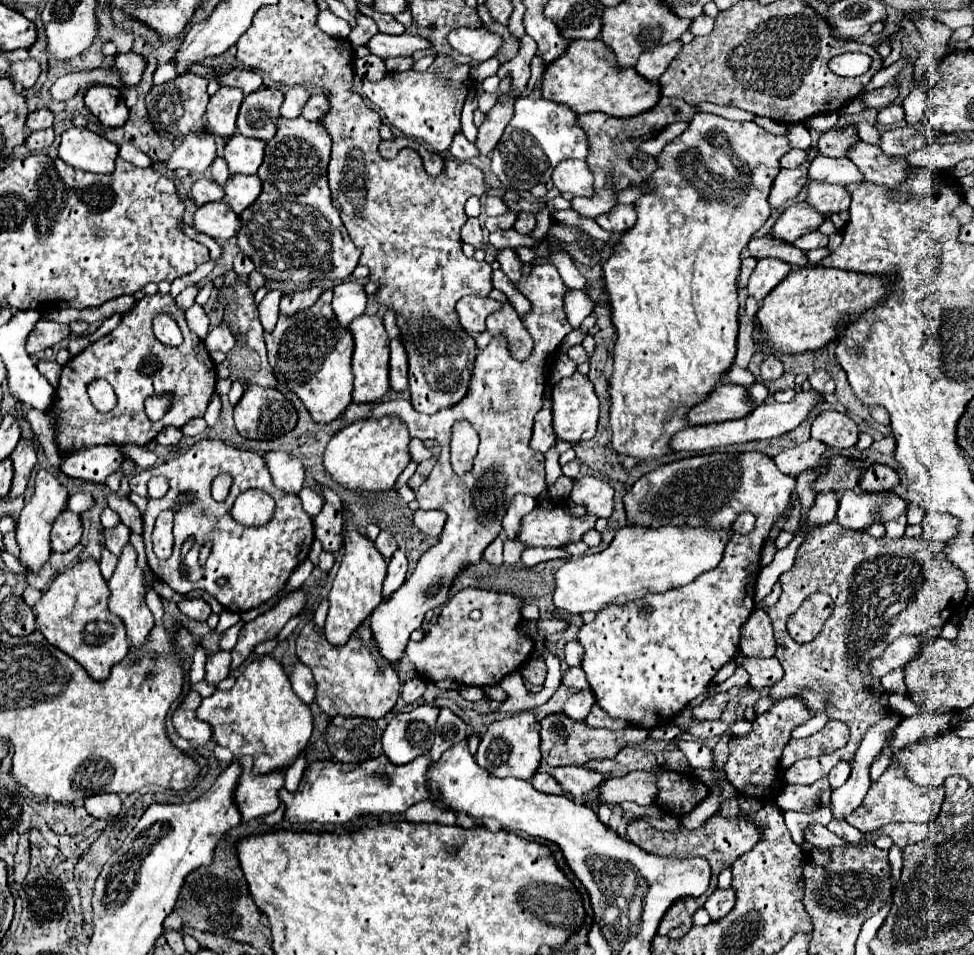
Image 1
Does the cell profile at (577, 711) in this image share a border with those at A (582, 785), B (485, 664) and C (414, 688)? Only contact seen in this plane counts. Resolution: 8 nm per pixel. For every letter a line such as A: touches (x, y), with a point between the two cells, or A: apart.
A: apart
B: apart
C: apart

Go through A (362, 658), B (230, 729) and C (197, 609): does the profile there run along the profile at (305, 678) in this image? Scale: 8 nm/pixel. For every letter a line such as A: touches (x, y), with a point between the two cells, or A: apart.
A: touches (312, 675)
B: touches (295, 692)
C: apart

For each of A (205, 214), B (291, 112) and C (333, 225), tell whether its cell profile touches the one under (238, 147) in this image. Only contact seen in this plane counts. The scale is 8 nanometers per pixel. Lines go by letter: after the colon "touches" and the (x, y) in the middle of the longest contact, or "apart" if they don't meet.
A: apart
B: apart
C: touches (262, 157)

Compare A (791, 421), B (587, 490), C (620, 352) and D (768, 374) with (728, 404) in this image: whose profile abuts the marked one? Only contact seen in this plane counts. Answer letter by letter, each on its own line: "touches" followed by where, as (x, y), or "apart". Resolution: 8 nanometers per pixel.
A: touches (722, 421)
B: apart
C: touches (705, 396)
D: apart

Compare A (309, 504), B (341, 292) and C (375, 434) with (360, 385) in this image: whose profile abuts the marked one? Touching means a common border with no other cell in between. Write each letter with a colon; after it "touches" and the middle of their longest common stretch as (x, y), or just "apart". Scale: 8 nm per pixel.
A: apart
B: touches (354, 319)
C: apart

